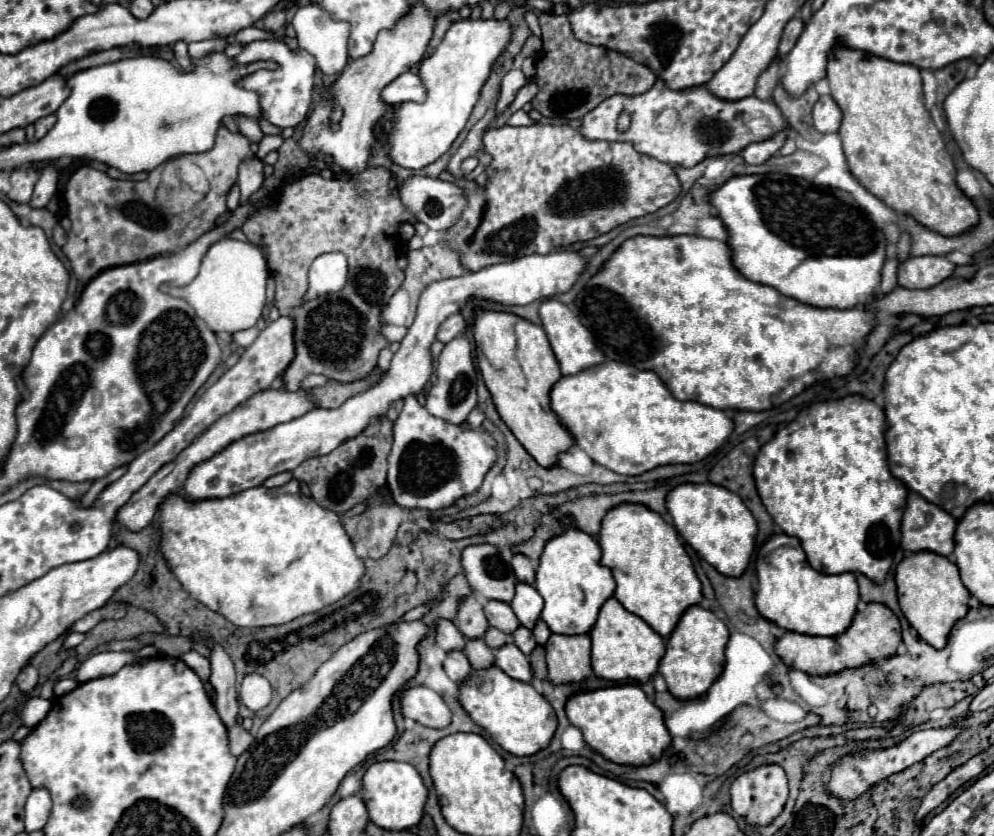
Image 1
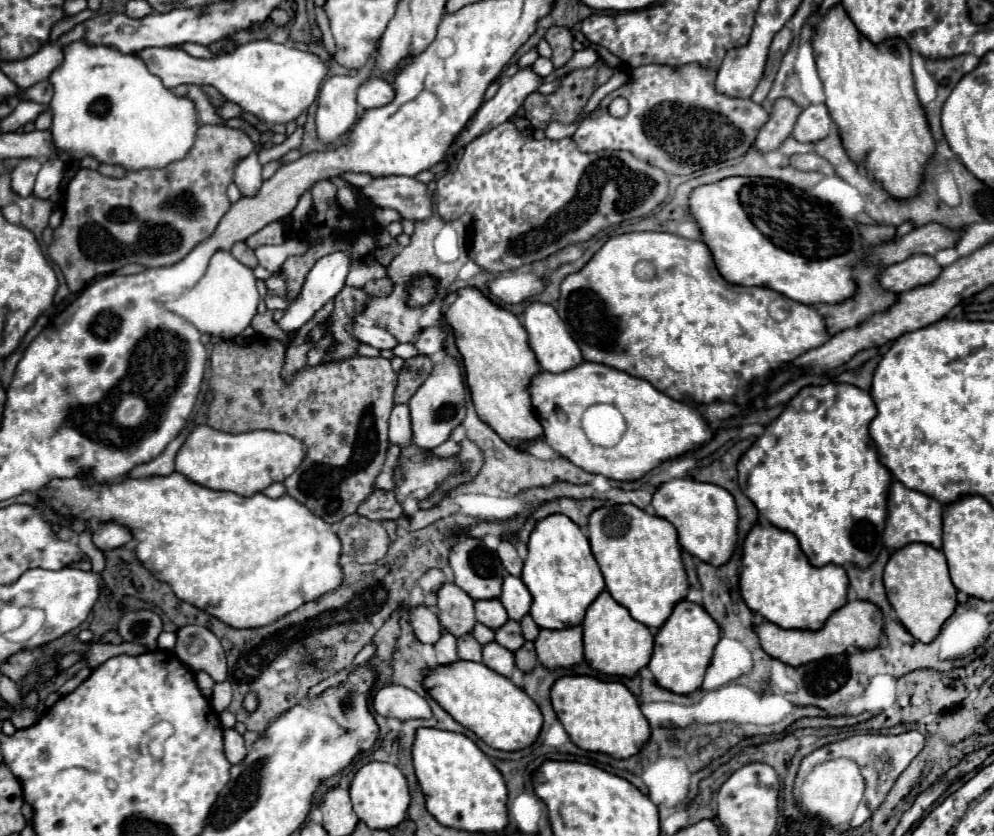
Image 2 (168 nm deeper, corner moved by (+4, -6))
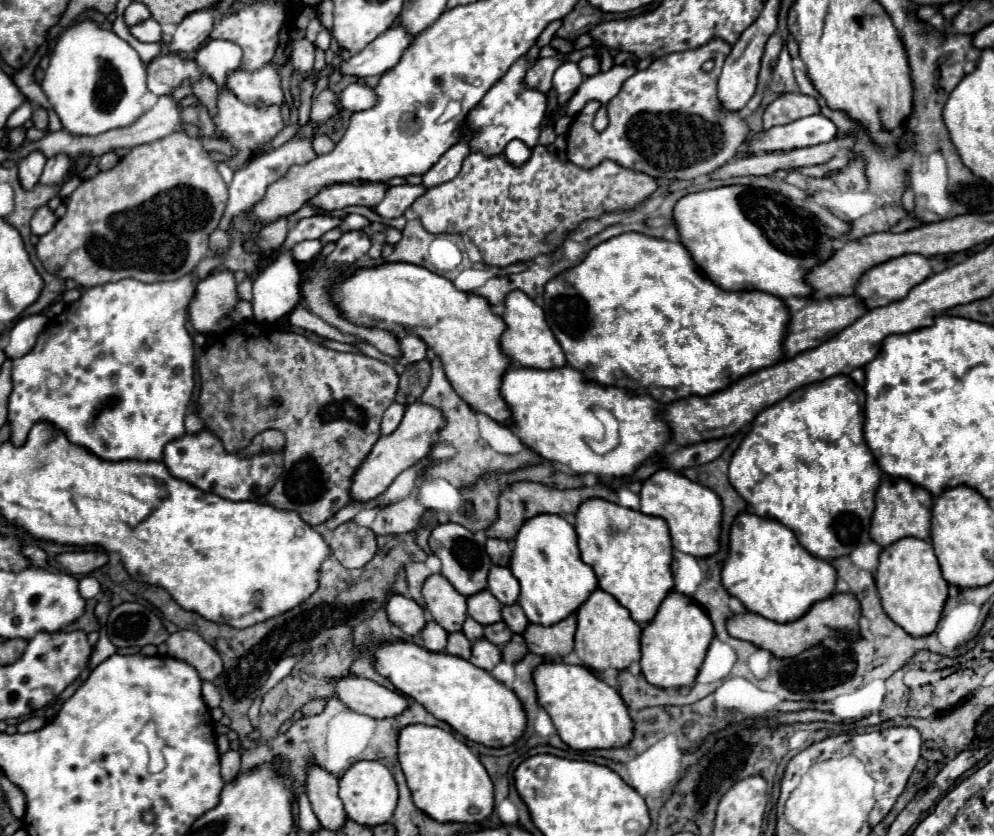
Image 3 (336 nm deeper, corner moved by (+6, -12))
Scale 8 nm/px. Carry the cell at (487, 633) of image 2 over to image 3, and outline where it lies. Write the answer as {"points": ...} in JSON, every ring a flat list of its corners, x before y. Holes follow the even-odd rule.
{"points":[[470,616,466,618,466,622,464,622,464,626,462,626,462,632,468,636,470,642,474,642,474,640,478,640,478,638,484,636,484,628,482,628,476,620,472,620]]}

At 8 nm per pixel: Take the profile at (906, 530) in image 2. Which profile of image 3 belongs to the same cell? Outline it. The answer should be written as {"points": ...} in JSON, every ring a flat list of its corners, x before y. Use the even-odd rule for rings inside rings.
{"points":[[882,476,880,486,876,490,876,498,874,498,876,510,872,514,872,524,870,524,870,538,878,544,878,546,890,546,892,542,906,538,906,536,914,536,914,538,922,538,928,540,930,538,930,512,932,512,932,494,922,488,916,486,904,478,892,478,892,476]]}

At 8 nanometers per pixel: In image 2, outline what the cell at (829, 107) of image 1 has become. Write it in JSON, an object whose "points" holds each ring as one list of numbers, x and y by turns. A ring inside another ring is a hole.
{"points":[[812,104,796,120,796,126,792,130,792,138,798,142,818,142,828,136,830,130,830,116,824,104]]}

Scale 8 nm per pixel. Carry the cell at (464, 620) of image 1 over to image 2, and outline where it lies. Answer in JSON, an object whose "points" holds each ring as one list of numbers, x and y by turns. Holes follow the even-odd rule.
{"points":[[444,584,438,590,436,612,444,630,454,634,456,638,460,638,462,634,470,634,476,626,474,600,454,584]]}

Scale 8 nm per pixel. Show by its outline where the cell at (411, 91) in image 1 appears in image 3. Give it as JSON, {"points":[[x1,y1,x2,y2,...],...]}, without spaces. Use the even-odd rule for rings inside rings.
{"points":[[350,84,342,94,340,94,340,106,344,110,350,112,360,112,360,110,368,110,372,108,376,102,374,90,370,86,362,86,362,84]]}

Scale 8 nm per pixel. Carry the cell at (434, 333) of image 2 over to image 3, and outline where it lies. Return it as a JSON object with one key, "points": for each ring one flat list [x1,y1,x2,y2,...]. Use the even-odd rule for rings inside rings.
{"points":[[402,336,398,338,398,346,402,352,402,360,406,360,408,364,426,358,426,344,418,336]]}

